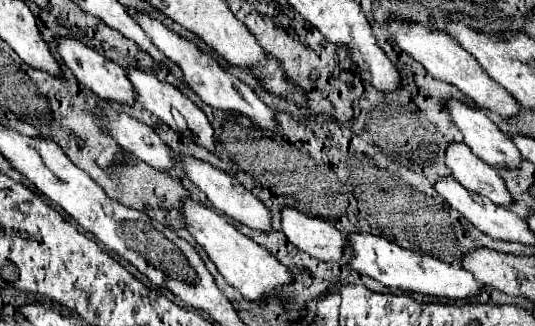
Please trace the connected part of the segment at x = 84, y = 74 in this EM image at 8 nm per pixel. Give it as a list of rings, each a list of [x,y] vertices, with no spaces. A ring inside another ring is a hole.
[[[58,36],[56,38],[56,48],[60,58],[64,60],[64,64],[72,70],[72,74],[86,86],[90,88],[94,94],[98,94],[104,100],[114,100],[114,102],[124,102],[124,104],[134,104],[134,90],[132,84],[126,78],[126,72],[122,66],[118,66],[116,62],[104,58],[102,54],[98,54],[96,50],[84,46],[80,40],[74,40],[70,36]]]

